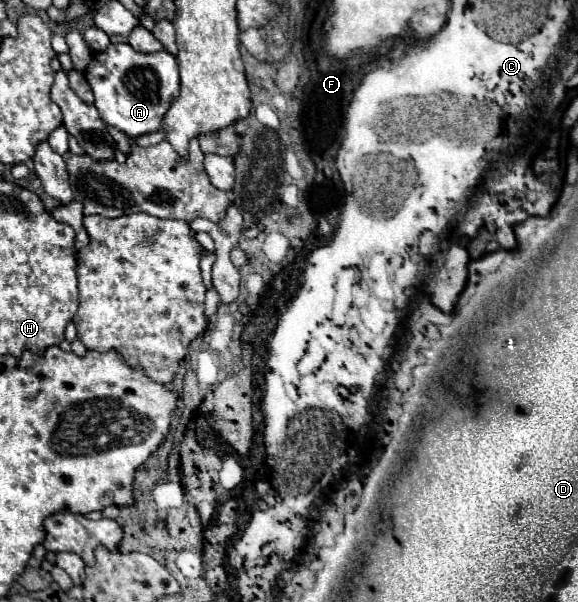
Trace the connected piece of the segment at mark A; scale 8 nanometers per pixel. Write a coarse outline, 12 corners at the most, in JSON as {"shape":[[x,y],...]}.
{"shape":[[95,53],[85,77],[101,119],[155,133],[179,91],[171,53]]}

